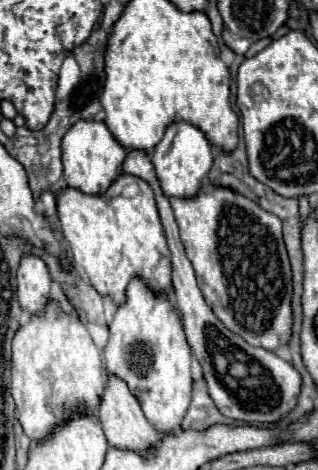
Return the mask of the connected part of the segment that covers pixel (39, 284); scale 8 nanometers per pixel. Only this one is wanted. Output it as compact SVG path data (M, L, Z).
M22 256L18 268L18 300L20 308L40 314L50 302L50 274L46 264L36 256Z

